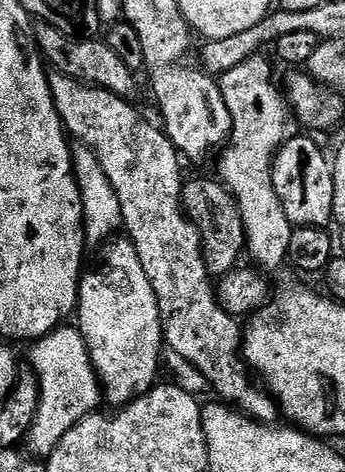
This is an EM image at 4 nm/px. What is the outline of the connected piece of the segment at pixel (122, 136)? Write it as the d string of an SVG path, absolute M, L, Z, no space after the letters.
M51 71L49 77L50 93L62 119L62 127L73 139L74 136L78 139L77 143L81 147L96 154L108 182L112 182L112 190L116 190L116 198L120 198L125 235L136 246L140 266L144 266L144 274L148 274L148 282L152 282L152 290L160 306L165 347L169 351L171 348L180 359L187 360L214 387L214 392L218 395L215 397L219 401L229 404L243 416L257 420L260 424L273 425L277 421L274 419L279 419L280 416L278 406L274 403L274 397L255 383L247 369L241 353L243 329L235 317L228 315L219 306L215 281L204 262L200 234L182 208L183 161L179 152L175 150L174 143L166 137L165 131L157 123L149 124L129 104L129 99L103 88L95 88L93 84L74 80L62 72Z

